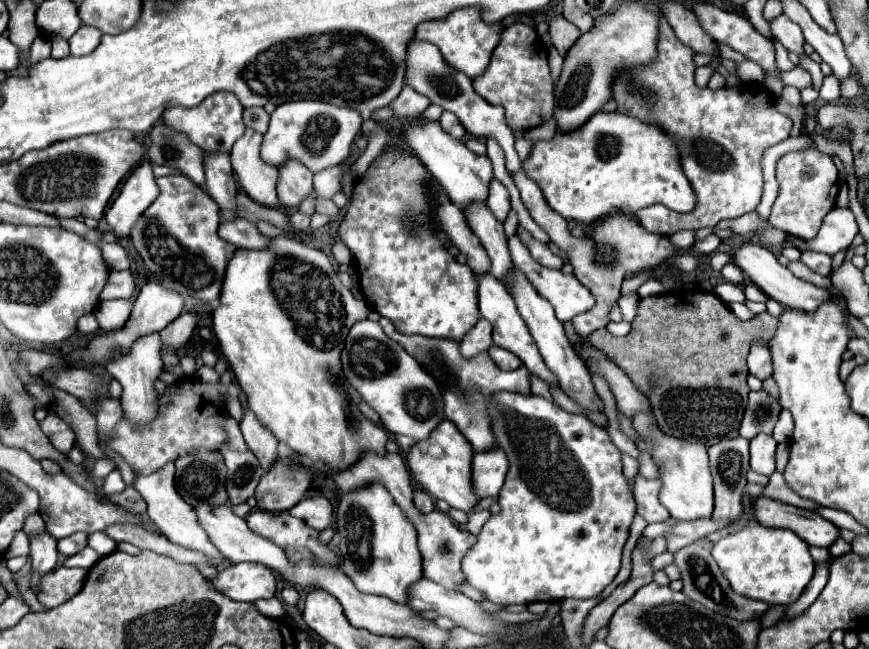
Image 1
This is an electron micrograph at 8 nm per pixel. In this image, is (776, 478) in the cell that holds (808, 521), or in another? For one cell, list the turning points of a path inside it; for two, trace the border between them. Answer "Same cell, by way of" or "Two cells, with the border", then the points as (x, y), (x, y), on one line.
Two cells, with the border (760, 496), (767, 499), (779, 500), (784, 504), (789, 504), (795, 506), (796, 508), (803, 508), (804, 510), (809, 510), (812, 512), (816, 511)

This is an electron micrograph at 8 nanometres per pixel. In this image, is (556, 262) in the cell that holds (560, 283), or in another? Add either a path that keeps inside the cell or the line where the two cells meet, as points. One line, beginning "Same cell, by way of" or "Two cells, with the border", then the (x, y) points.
Two cells, with the border (517, 234), (524, 241), (524, 244), (528, 247), (528, 250), (532, 255), (532, 258), (536, 260), (537, 263), (543, 264), (546, 268), (561, 270)

